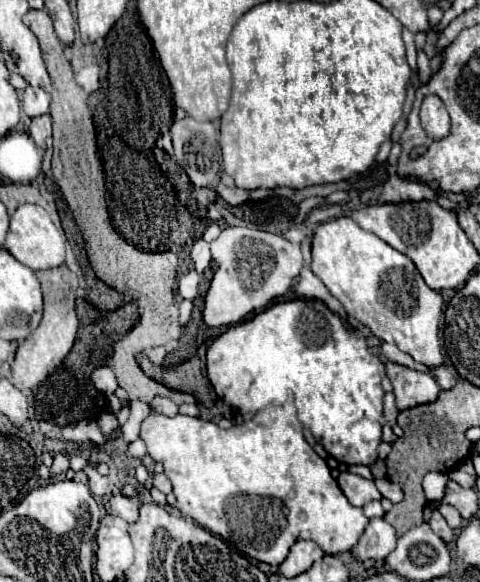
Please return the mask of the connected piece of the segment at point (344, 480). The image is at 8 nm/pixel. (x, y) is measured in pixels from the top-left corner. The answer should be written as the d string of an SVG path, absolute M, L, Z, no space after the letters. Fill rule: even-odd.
M340 473L338 475L338 485L344 491L344 495L348 497L348 501L356 507L362 507L374 499L382 499L380 491L376 489L374 481L364 479L360 475L352 475L352 473Z

